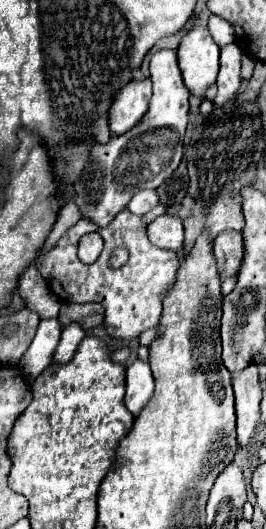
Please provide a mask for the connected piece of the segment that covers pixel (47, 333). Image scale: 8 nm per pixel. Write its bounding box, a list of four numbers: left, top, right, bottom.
[19,318,61,380]

